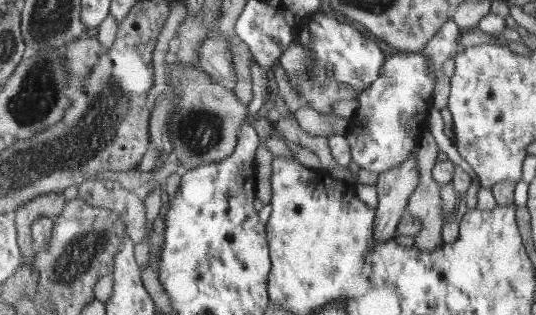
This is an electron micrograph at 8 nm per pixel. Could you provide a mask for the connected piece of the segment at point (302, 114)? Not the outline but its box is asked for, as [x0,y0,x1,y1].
[295,107,348,138]

